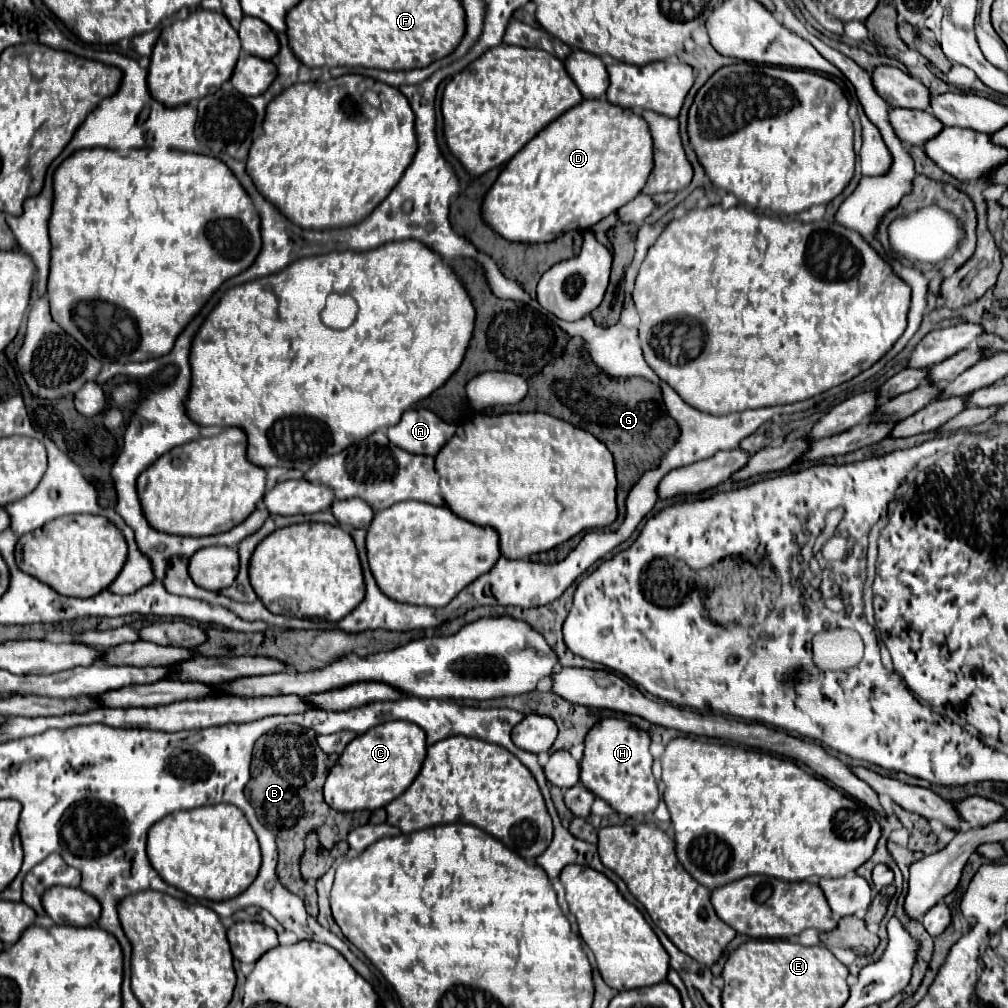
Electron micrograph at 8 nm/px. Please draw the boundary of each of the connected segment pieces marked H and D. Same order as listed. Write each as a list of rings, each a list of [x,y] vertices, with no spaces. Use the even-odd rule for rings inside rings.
[[[603,718],[585,736],[585,754],[581,760],[581,782],[589,792],[603,798],[615,812],[637,816],[653,812],[659,804],[659,790],[651,772],[653,756],[649,752],[651,738],[635,724]]]
[[[583,100],[553,124],[541,130],[499,174],[485,196],[483,216],[493,230],[507,240],[549,242],[567,230],[587,230],[617,212],[629,200],[641,194],[649,172],[653,170],[653,138],[643,116],[609,104],[607,100]]]

